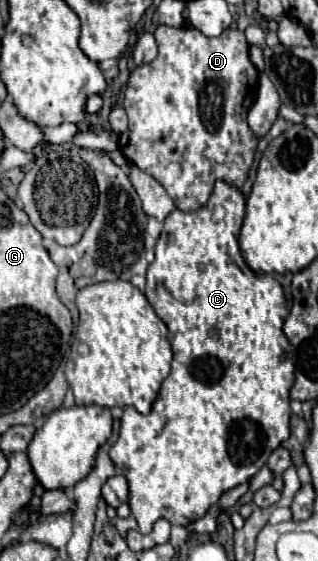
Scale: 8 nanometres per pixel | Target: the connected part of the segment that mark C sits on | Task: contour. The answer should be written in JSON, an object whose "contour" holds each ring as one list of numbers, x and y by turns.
{"contour":[[216,181,214,191,208,199,208,203,192,213,182,213,180,209,174,209,166,221,164,221,164,231,160,233,160,239,156,243,156,259,147,269,146,277,142,275,134,275,132,283,140,289,144,289,144,285,151,291,146,293,149,303,154,307,156,315,166,323,168,327,168,339,172,343,172,351,174,351,174,359,172,359,172,371,170,375,164,379,162,387,160,387,160,399,164,401,164,409,158,409,158,399,152,405,152,411,148,415,138,413,134,407,124,407,124,415,122,415,122,429,120,429,120,439,112,445,110,449,110,459,112,463,124,473,124,477,128,479,128,487,130,487,130,495,128,495,128,505,130,511,134,515,134,519,138,521,138,529,140,533,150,533,152,525,158,519,166,519,170,521,170,525,188,525,196,519,200,519,210,505,214,505,220,495,240,483,246,483,250,477,254,477,264,465,268,455,290,437,290,387,294,383,294,361,290,361,290,353,292,353,292,345,286,339,286,335,282,333,282,323,284,317,288,315,288,303,284,295,282,285,278,283,278,279,274,275,258,275,254,273,242,259,240,247,238,247,238,233,242,227,242,219,244,219,244,197,238,189,230,187,224,181]]}

